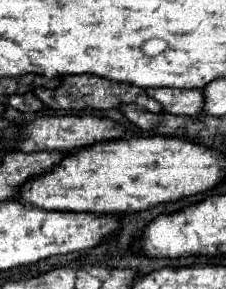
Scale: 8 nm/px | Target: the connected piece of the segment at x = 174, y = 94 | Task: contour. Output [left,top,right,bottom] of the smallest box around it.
[147,87,203,116]

